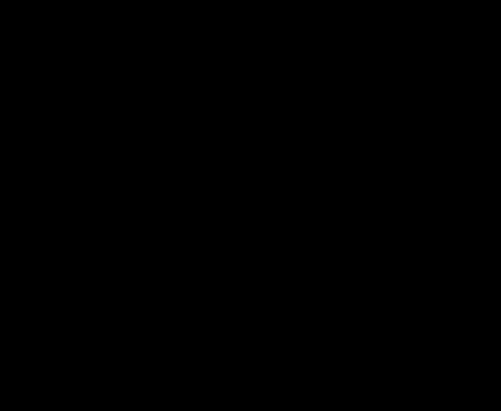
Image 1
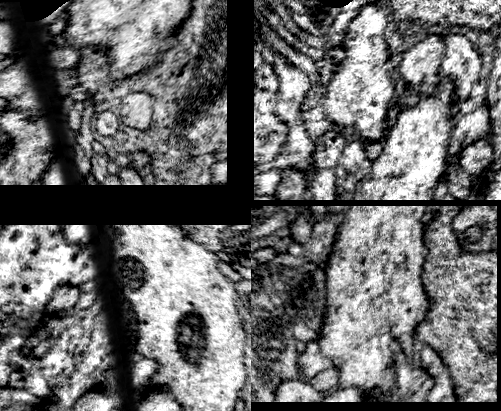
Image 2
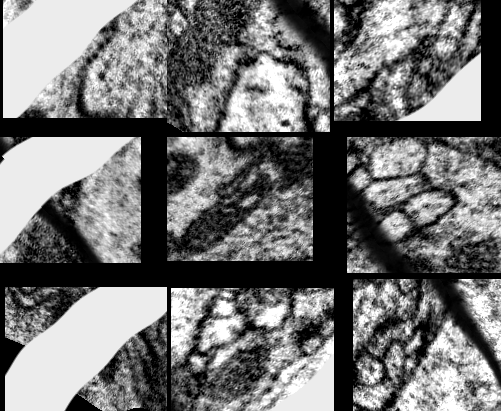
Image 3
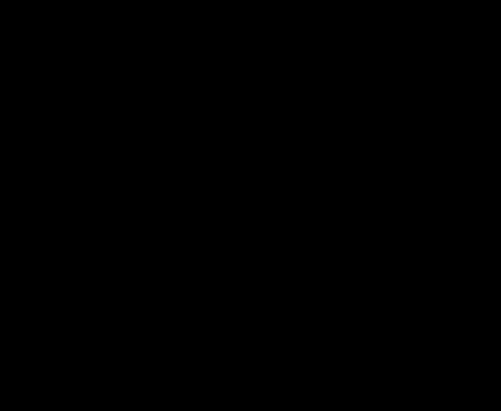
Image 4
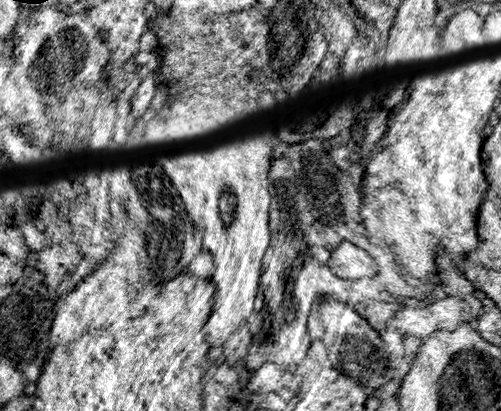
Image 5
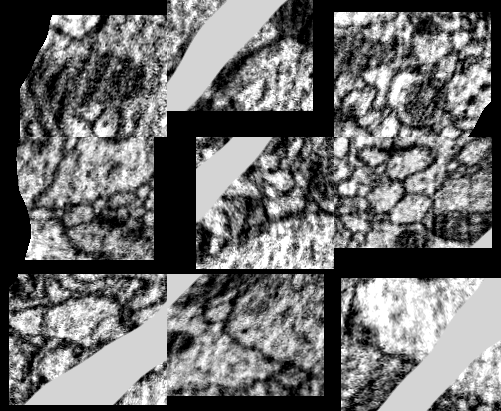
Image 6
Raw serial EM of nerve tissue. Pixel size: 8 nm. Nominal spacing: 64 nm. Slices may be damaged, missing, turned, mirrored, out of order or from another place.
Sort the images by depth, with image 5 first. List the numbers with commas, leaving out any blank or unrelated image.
5, 6, 2, 3

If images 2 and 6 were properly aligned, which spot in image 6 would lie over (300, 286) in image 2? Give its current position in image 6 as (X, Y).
(332, 187)

